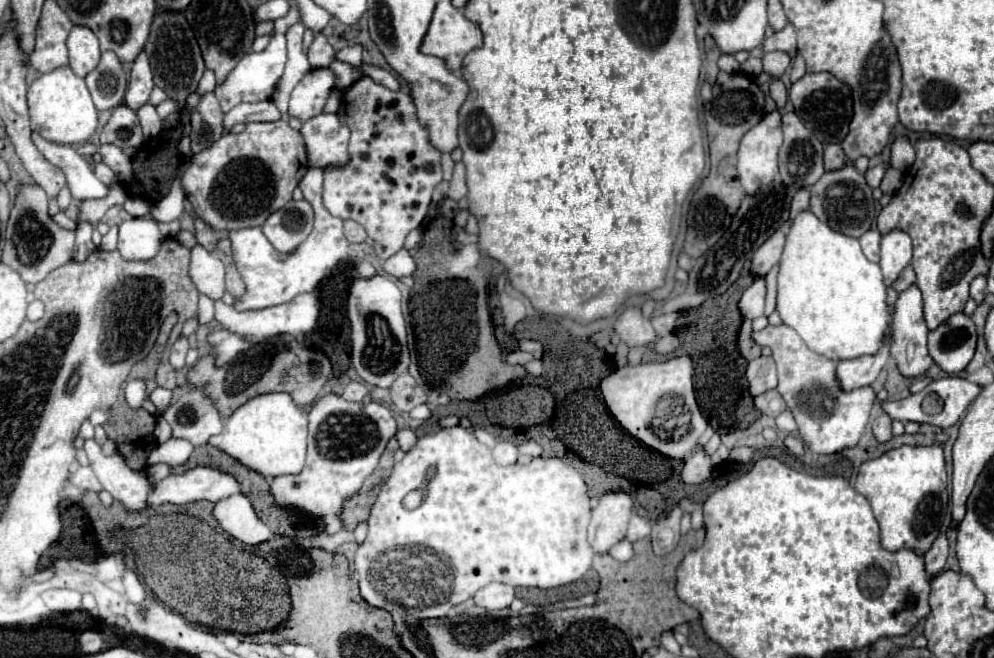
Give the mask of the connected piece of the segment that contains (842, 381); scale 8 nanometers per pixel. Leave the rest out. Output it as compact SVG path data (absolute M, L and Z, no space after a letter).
M884 345L876 355L858 357L854 361L838 361L838 365L836 365L838 385L844 391L852 391L852 389L870 385L878 377L880 369L886 365L888 357L890 357L888 345Z

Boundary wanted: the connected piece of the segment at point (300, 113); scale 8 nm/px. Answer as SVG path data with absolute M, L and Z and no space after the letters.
M328 67L310 69L292 91L288 115L300 119L302 123L320 115L334 87L336 75Z

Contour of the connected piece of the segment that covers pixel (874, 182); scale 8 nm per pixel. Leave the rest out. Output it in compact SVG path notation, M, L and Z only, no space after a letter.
M878 165L878 167L872 167L872 169L868 169L866 173L864 173L864 177L866 177L866 183L872 187L872 189L877 188L880 185L880 181L882 181L882 177L884 177L884 171L888 169L888 165Z

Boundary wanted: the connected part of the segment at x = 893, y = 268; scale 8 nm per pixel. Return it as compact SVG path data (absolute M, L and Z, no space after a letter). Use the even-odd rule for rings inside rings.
M894 229L890 233L882 235L880 241L880 267L886 279L886 285L890 285L898 273L910 263L912 259L912 241L908 233Z

